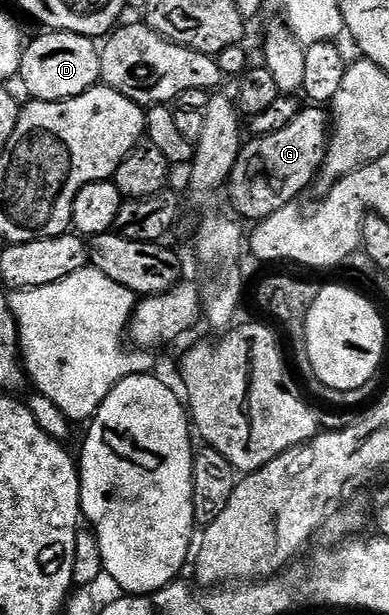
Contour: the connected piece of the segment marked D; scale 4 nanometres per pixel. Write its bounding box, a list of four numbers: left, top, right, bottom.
[19,31,101,101]

